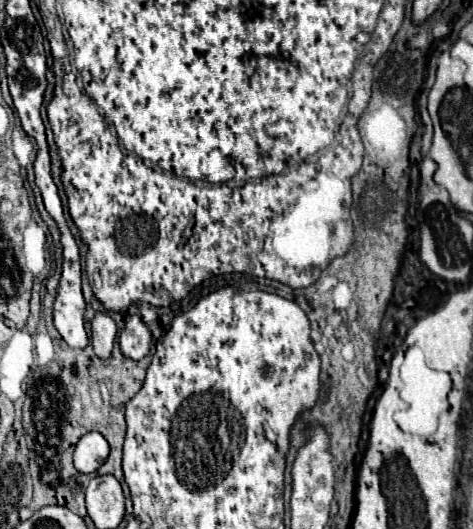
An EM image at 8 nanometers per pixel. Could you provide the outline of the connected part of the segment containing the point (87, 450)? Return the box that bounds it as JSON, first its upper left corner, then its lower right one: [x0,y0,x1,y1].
[75,432,109,474]

